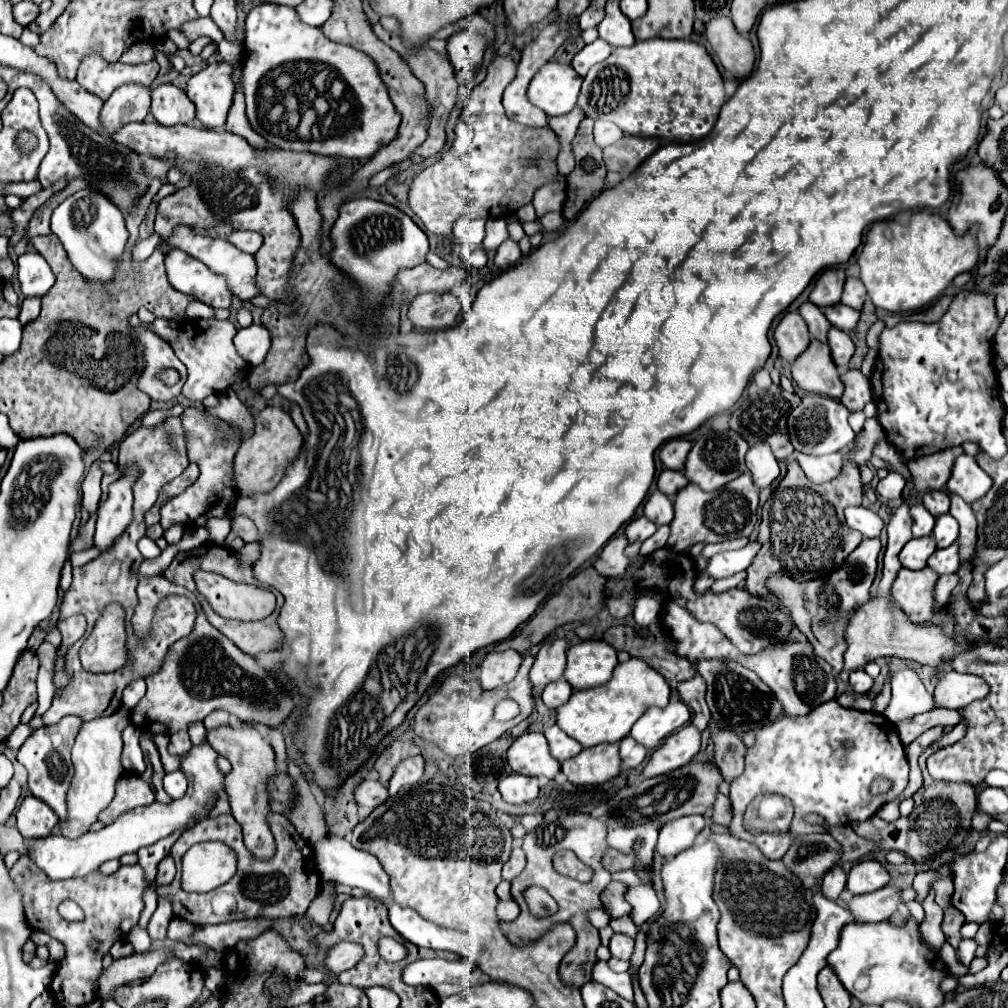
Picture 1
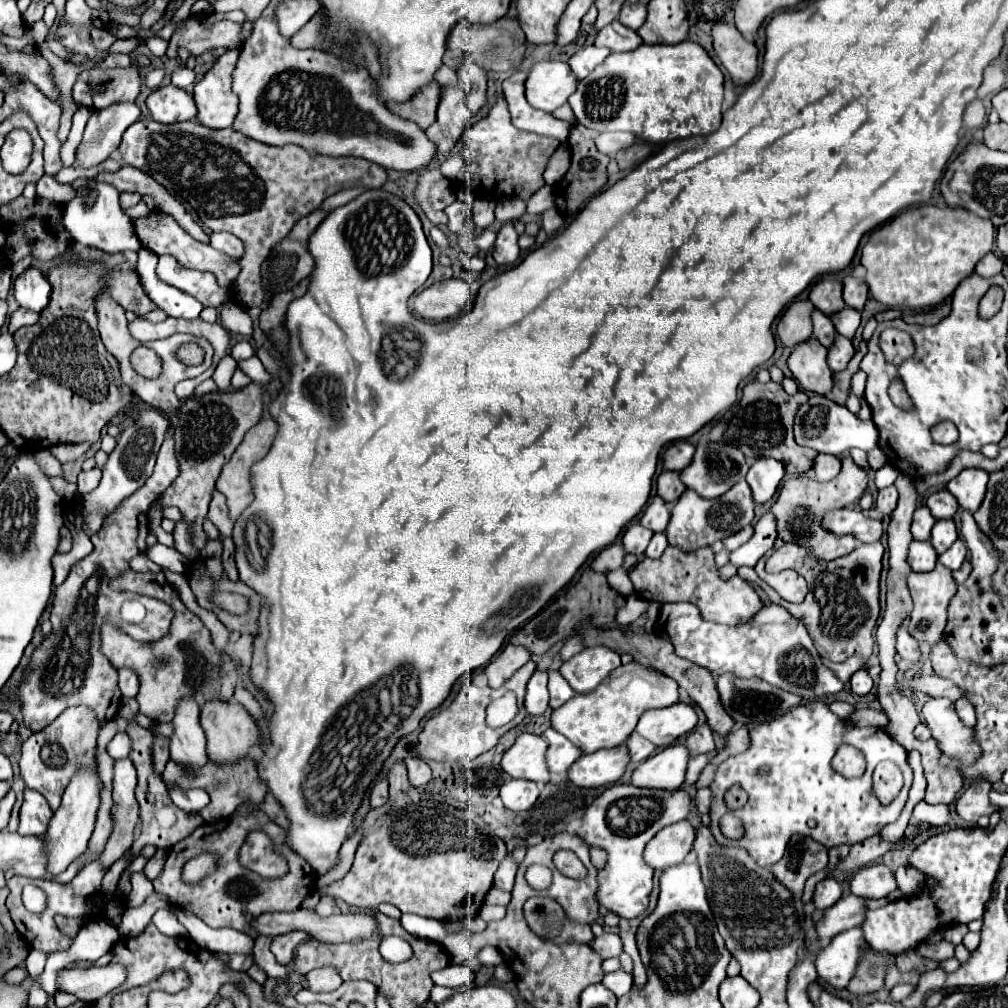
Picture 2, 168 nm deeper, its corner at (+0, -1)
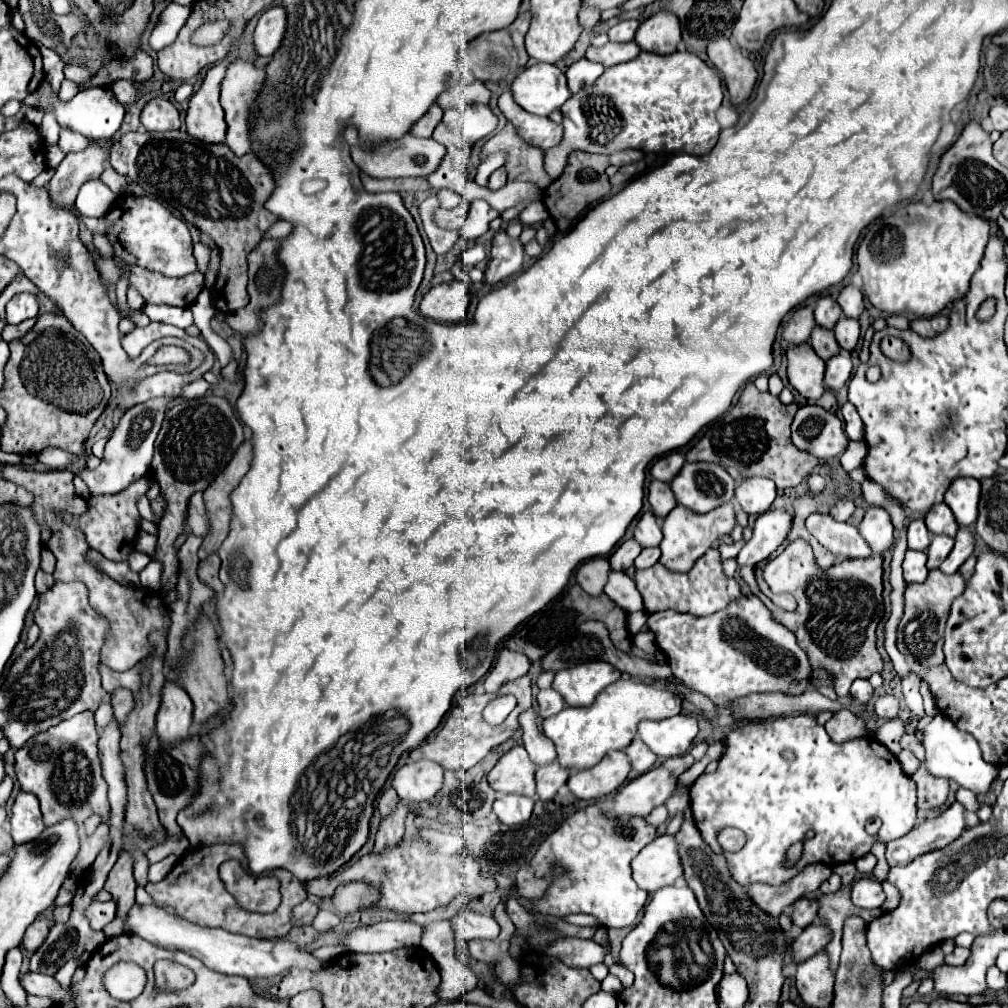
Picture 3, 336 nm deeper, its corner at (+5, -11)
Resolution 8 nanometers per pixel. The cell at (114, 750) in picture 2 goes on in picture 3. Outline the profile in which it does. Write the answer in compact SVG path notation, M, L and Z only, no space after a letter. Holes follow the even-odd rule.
M101 704L99 710L95 712L95 722L97 722L97 728L103 730L107 726L107 722L111 722L113 718L113 708L109 704Z

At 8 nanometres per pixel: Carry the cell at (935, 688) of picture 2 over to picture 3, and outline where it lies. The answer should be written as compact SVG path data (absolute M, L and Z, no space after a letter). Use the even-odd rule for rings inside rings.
M885 694L885 696L877 696L875 698L875 714L879 718L891 720L897 716L897 698L893 694Z

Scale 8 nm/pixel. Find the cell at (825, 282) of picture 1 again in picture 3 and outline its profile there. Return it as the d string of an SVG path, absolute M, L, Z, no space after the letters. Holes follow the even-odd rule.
M823 296L815 304L815 322L823 328L833 328L835 322L841 318L841 308L831 296Z

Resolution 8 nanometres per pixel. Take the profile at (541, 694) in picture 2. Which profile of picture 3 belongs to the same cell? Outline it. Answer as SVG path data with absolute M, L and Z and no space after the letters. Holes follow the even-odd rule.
M529 708L519 716L519 724L523 728L525 750L529 752L531 760L537 766L543 766L543 764L555 760L557 754L555 754L555 746L551 744L551 740L545 738L545 734L541 730L537 730L537 718L539 718L539 710Z

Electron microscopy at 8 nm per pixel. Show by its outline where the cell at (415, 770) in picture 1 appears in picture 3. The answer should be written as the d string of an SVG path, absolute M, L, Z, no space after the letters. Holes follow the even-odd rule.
M431 760L407 762L395 772L391 786L395 788L401 800L407 802L429 800L443 786L443 768L439 768L439 764Z

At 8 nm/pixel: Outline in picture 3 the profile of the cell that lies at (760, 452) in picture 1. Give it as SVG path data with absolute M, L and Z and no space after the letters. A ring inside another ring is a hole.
M753 476L743 480L737 488L735 488L735 498L739 500L741 508L747 514L763 514L771 508L773 500L775 500L775 482L763 476Z

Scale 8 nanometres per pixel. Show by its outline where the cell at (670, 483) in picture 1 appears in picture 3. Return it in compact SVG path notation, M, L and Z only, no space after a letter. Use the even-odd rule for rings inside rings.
M653 480L649 484L647 500L649 500L657 518L665 518L677 506L677 500L671 492L671 486L667 482L659 482L659 480Z

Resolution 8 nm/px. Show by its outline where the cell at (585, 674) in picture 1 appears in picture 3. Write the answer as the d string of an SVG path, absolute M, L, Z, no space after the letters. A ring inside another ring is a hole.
M583 662L575 668L559 670L553 688L565 698L567 706L591 706L595 696L619 678L621 672L609 662Z

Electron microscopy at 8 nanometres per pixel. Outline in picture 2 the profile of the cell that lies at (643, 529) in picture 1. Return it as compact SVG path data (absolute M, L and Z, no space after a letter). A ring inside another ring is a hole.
M632 524L632 526L624 532L624 536L622 536L624 550L626 550L628 554L636 554L638 560L642 560L642 558L644 558L644 550L646 550L652 534L654 534L652 530L648 530L648 528L640 526L640 524Z

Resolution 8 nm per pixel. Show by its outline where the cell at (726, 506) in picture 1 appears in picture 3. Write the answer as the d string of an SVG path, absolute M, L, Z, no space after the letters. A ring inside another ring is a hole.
M733 500L725 502L723 506L719 506L719 508L711 510L711 512L705 512L705 514L691 512L689 508L679 504L663 520L663 526L661 526L663 542L659 546L661 548L659 562L663 566L667 566L669 570L673 570L673 572L687 572L687 570L691 570L695 560L699 560L713 546L713 542L721 534L731 534L735 526L737 526L737 518L735 518L735 504L733 504Z

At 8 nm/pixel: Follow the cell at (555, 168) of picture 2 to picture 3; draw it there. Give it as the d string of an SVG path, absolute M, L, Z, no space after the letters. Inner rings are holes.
M641 52L635 60L623 62L607 68L597 82L585 86L577 94L573 94L561 108L563 112L563 144L545 152L545 170L555 180L561 176L567 156L573 150L597 152L597 154L613 154L625 148L637 148L643 152L687 152L687 154L707 154L721 132L721 126L715 118L717 108L723 100L721 80L715 68L709 68L699 56L691 52L673 52L667 56Z

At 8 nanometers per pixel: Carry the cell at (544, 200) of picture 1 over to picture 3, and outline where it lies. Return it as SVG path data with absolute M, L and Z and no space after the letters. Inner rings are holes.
M541 202L529 204L529 206L519 214L519 220L521 220L521 224L525 224L525 226L543 224L547 218L549 218L549 212L547 212L547 208L545 208Z

